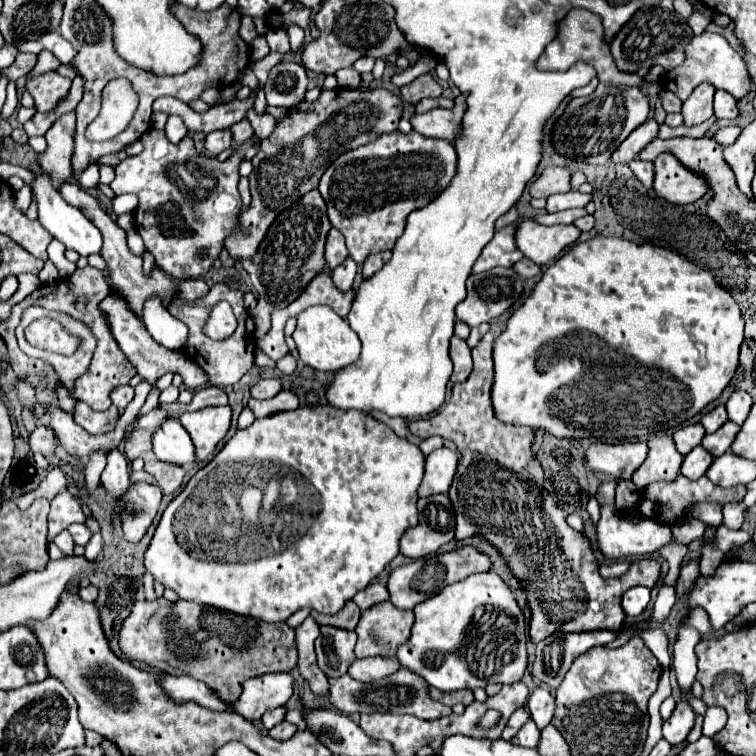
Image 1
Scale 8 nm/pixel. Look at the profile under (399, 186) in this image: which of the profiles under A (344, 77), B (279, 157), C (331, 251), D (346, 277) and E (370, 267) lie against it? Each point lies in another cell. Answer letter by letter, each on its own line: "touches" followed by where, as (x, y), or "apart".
A: apart
B: touches (351, 149)
C: touches (343, 238)
D: touches (353, 259)
E: touches (375, 253)

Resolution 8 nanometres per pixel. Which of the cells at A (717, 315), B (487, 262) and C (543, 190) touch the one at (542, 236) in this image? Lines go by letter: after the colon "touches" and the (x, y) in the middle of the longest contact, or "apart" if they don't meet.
A: touches (561, 253)
B: touches (514, 241)
C: apart

